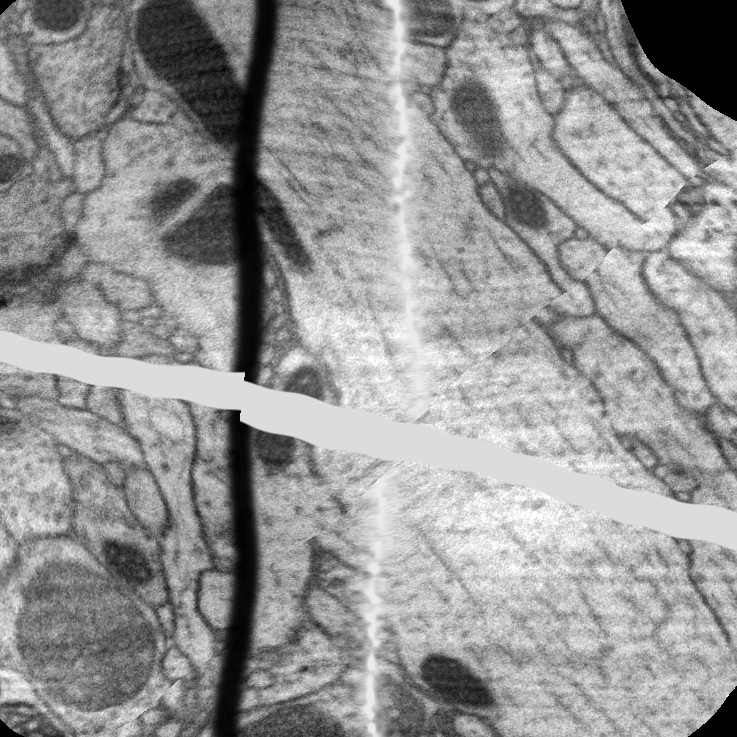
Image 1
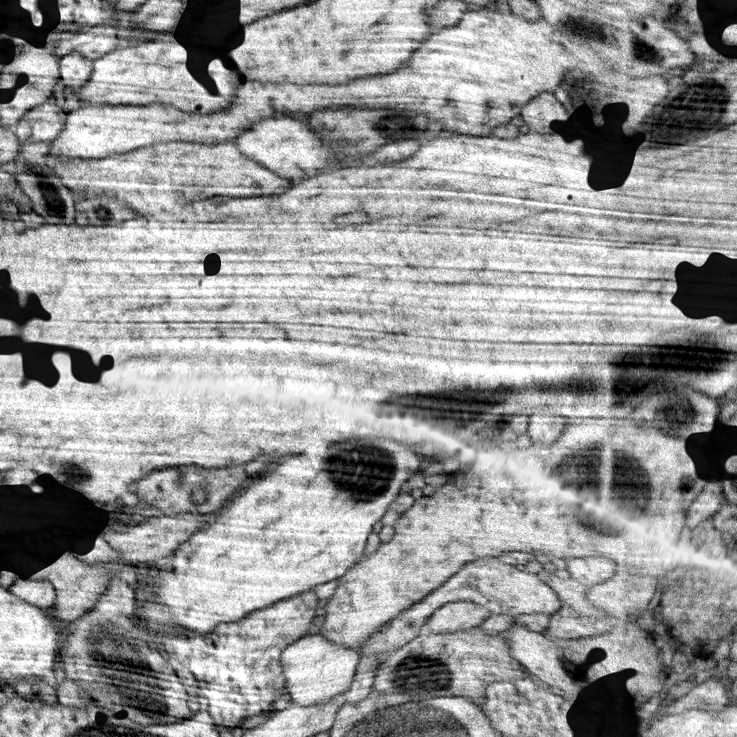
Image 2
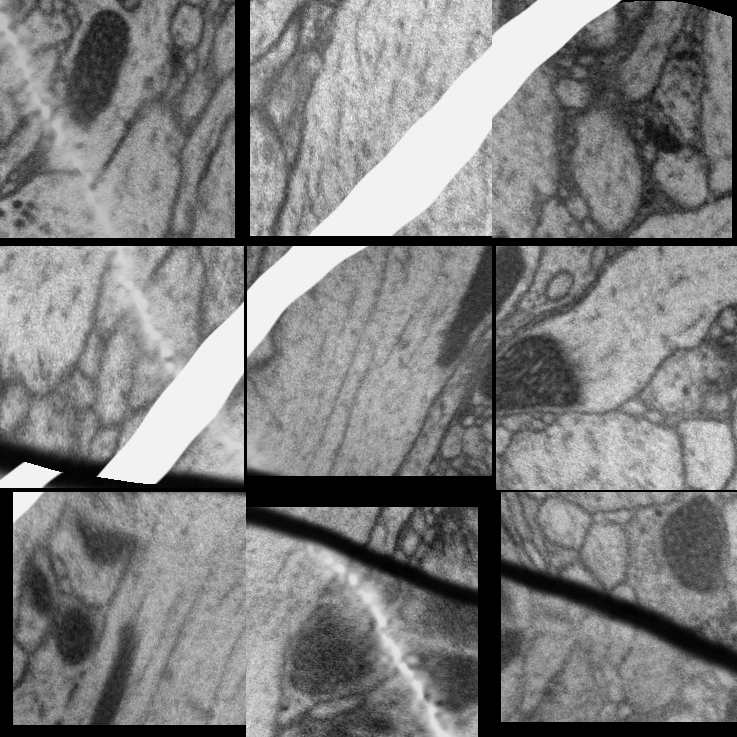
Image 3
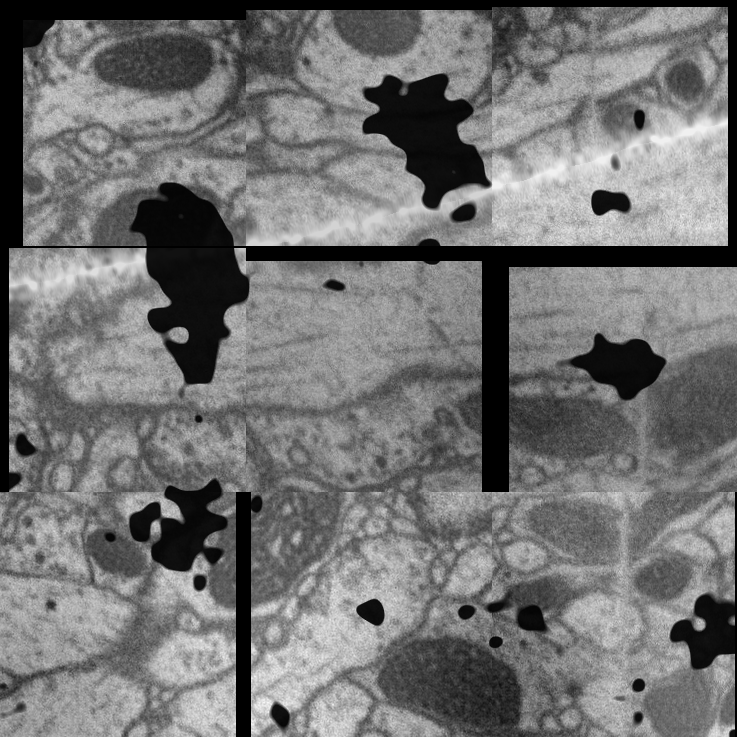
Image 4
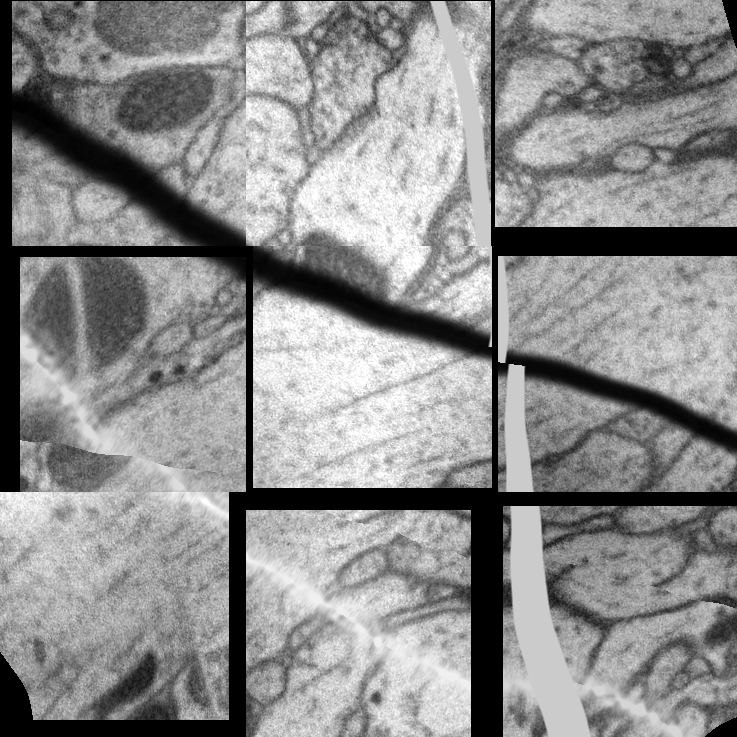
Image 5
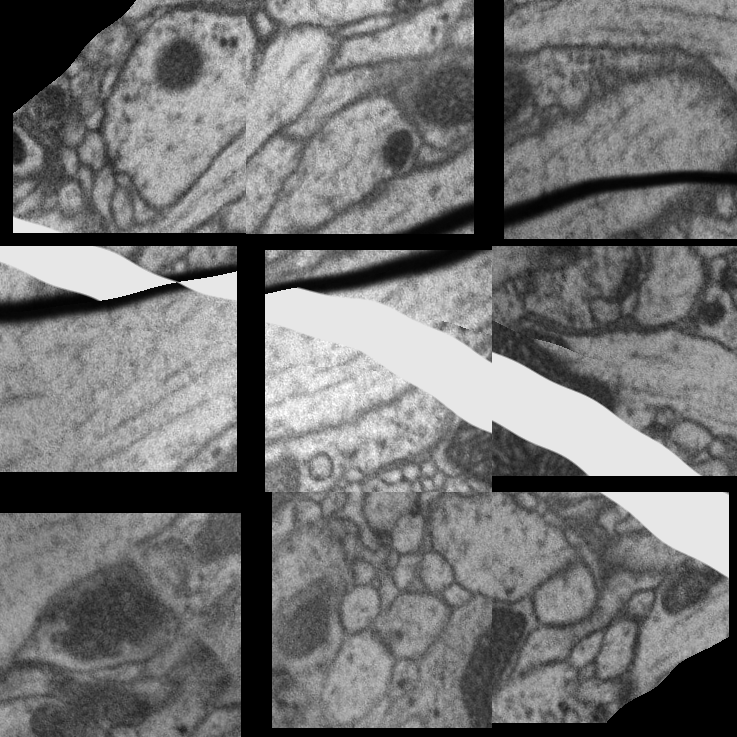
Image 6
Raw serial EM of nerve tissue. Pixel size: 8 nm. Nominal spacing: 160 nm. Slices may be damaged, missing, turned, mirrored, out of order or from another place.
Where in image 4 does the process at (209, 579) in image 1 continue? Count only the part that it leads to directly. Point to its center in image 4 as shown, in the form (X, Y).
(334, 717)

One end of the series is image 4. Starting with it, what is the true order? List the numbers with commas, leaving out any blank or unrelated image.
4, 6, 3, 5, 2, 1

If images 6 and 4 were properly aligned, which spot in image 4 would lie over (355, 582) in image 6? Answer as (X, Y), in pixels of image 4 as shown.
(520, 531)

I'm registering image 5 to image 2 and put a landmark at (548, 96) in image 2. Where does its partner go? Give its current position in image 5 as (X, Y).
(270, 702)

